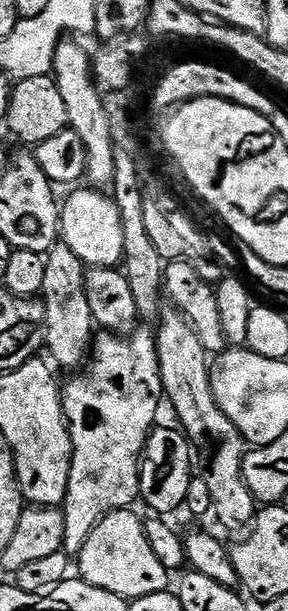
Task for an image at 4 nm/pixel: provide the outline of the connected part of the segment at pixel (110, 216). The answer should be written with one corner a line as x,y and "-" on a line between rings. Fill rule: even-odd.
86,189
87,191
75,191
67,200
62,200
59,212
59,229
61,242
73,251
75,257
79,258
84,267
113,267
118,268
123,262
123,250
125,240
121,234
121,213
117,213
117,205
110,194

